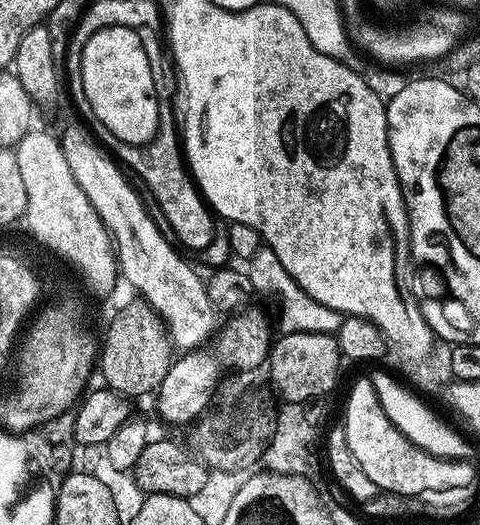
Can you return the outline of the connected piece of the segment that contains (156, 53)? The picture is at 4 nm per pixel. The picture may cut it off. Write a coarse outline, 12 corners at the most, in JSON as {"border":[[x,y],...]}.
{"border":[[156,28],[137,29],[159,100],[149,145],[93,137],[152,187],[175,239],[210,246],[213,213],[187,168],[171,98],[175,63]]}

